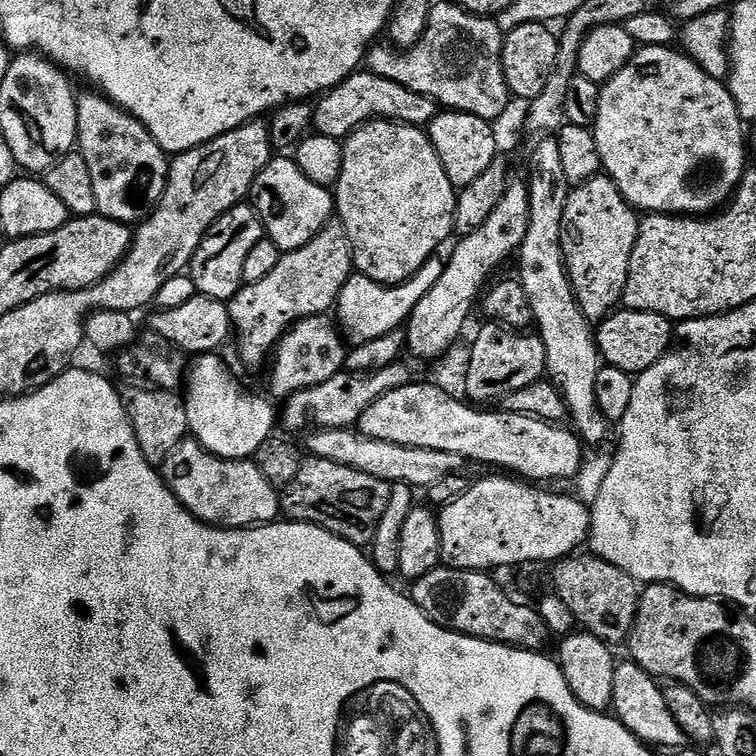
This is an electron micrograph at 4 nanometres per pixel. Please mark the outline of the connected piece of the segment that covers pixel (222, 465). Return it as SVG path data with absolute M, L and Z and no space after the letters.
M196 439L183 440L159 465L158 471L164 477L164 485L175 494L182 507L217 528L271 524L281 515L281 493L262 478L262 470L258 470L256 463L251 459L223 460L212 456Z

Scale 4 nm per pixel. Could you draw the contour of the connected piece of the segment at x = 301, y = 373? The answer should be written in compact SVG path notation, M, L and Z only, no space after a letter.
M323 315L300 320L276 343L270 357L272 373L268 376L268 384L272 387L273 394L280 396L279 398L293 396L314 386L322 386L322 382L330 382L330 378L345 371L348 354L349 349L335 319Z

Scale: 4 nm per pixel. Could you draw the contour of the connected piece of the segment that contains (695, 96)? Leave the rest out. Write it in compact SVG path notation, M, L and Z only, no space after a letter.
M669 46L641 47L614 78L603 84L594 125L603 171L633 208L644 214L698 216L715 213L732 199L744 177L744 128L724 80L715 80L683 51Z

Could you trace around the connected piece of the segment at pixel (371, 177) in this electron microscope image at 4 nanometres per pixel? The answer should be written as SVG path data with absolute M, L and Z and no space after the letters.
M372 120L343 141L342 174L334 189L334 212L344 224L352 247L352 263L359 275L379 284L401 284L412 277L454 232L458 189L446 178L446 170L424 128Z

